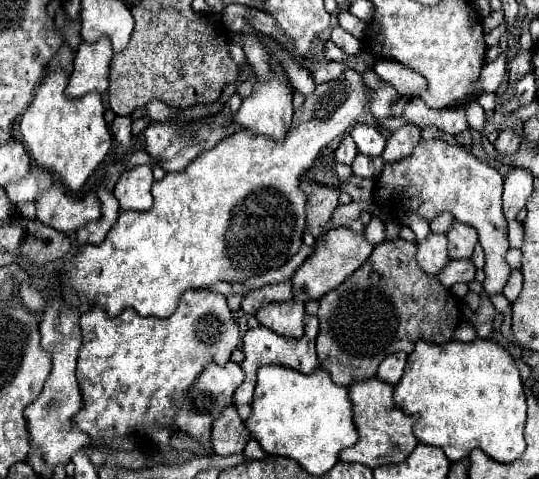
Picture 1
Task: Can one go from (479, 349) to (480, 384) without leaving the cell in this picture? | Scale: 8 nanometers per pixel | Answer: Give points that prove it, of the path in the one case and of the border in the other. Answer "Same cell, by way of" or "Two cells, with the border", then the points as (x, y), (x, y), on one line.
Same cell, by way of (476, 375)

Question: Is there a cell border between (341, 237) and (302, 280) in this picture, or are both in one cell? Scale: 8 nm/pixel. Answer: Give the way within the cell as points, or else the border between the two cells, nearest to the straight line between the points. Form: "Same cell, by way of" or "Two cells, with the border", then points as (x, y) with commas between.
Same cell, by way of (329, 262)

